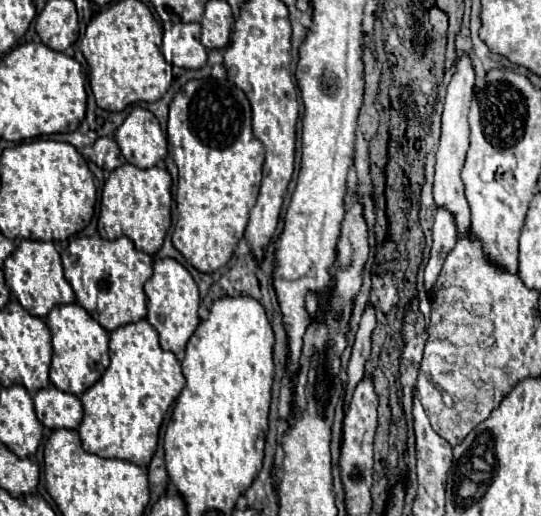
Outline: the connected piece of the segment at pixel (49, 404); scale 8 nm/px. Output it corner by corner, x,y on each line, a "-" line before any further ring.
49,385
33,397
37,419
49,429
77,429
83,419
83,407
79,397
63,393
57,387

